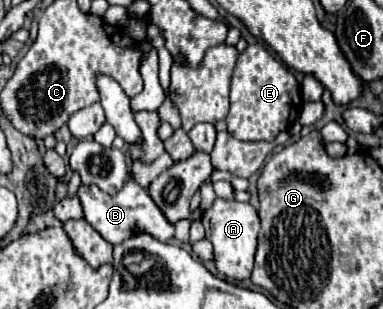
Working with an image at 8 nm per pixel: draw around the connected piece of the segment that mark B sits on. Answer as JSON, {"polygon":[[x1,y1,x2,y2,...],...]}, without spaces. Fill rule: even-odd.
{"polygon":[[129,181,117,195,107,195,95,185,81,187,79,189,79,199,83,203,85,221,89,221,113,245,121,243,135,229,147,231,149,235,157,237,159,241,169,241,169,239,175,237,175,225,167,221,167,217,157,207,157,203,151,199,151,195,143,187,137,187,135,181]]}

